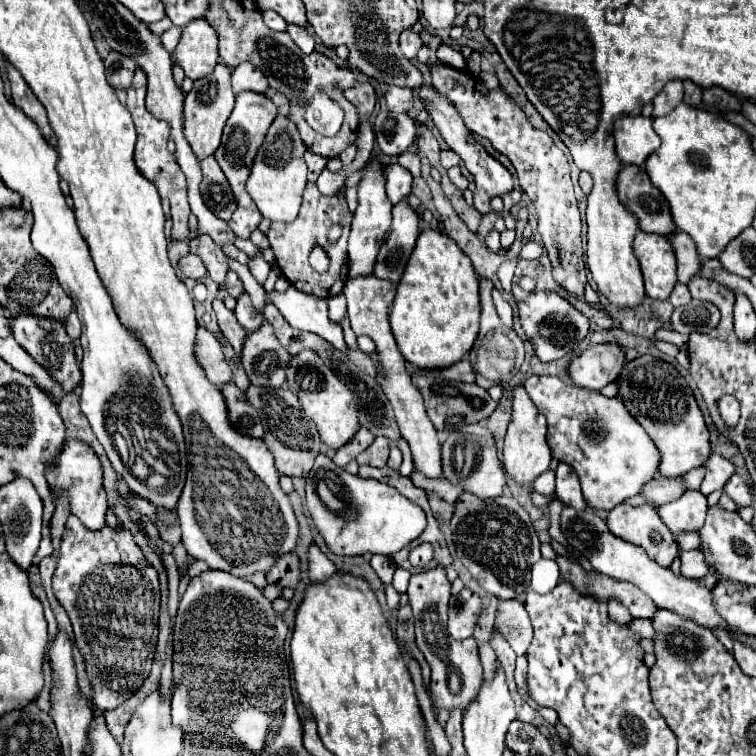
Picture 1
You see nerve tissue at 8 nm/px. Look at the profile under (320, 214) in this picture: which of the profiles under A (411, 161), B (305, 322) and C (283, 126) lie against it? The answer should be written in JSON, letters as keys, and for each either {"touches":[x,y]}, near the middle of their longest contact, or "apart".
{"A":"apart","B":{"touches":[307,294]},"C":{"touches":[299,208]}}

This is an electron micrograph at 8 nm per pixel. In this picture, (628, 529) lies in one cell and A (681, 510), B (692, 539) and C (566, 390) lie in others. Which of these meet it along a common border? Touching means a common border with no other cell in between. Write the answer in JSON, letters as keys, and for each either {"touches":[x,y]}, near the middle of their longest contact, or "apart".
{"A":{"touches":[664,523]},"B":{"touches":[677,543]},"C":{"touches":[614,507]}}

